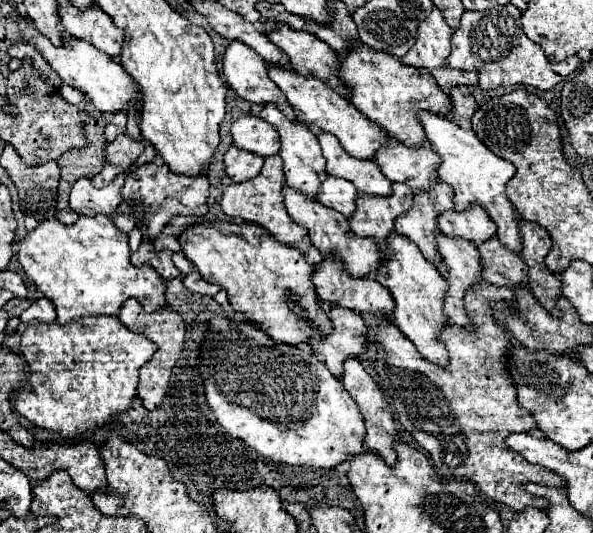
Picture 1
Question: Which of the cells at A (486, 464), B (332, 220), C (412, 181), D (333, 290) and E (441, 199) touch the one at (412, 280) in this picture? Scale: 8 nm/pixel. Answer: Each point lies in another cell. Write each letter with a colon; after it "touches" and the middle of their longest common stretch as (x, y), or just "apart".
A: touches (420, 352)
B: touches (382, 262)
C: apart
D: touches (388, 291)
E: touches (421, 252)

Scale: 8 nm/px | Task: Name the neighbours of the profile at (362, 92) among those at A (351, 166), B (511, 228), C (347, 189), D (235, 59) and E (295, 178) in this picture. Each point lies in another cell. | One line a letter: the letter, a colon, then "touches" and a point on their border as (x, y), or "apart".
A: apart
B: touches (422, 124)
C: apart
D: apart
E: apart

